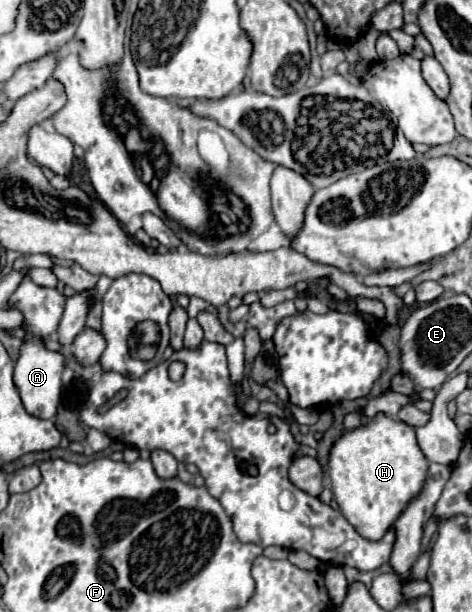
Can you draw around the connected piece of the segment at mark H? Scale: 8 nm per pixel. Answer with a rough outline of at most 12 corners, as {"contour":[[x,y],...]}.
{"contour":[[384,414],[346,432],[328,476],[346,520],[380,540],[428,458]]}

